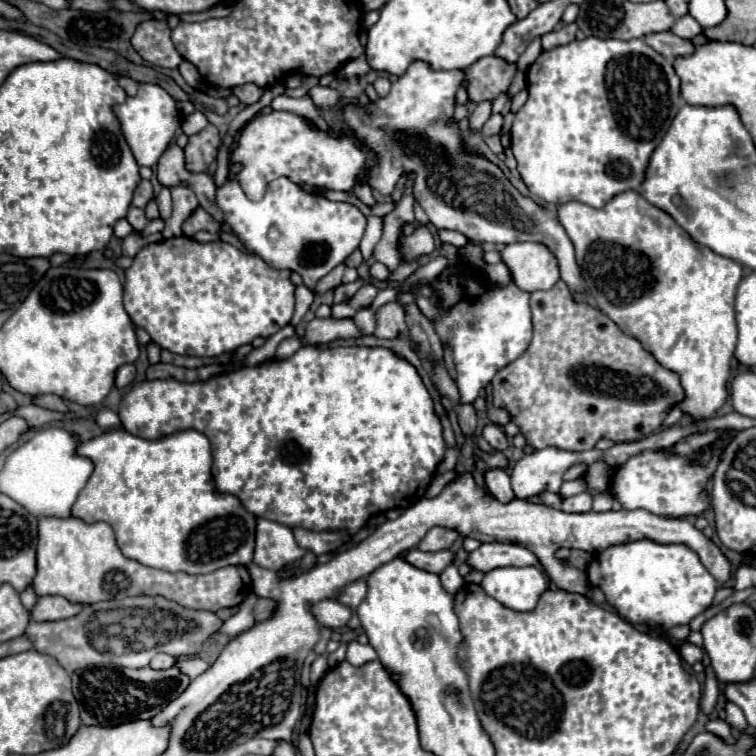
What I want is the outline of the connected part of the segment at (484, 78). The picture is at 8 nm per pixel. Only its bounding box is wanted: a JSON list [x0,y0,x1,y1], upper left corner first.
[465,55,515,101]

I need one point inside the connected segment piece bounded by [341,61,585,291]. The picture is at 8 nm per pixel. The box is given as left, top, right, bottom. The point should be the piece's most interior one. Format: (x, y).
(412, 130)

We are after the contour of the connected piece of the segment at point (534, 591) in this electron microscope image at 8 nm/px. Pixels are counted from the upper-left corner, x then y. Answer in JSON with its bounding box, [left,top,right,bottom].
[481,567,547,611]

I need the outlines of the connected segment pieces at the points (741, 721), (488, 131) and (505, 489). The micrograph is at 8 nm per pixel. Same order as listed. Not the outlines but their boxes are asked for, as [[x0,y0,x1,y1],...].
[[725,703,747,731],[483,113,503,137],[485,469,515,503]]

